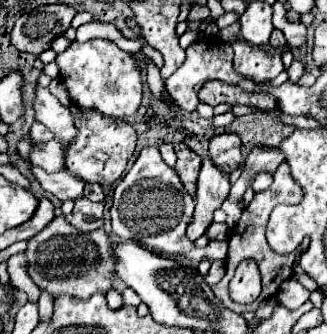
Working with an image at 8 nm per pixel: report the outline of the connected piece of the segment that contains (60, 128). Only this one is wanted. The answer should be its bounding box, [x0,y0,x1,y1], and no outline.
[33,87,75,143]

